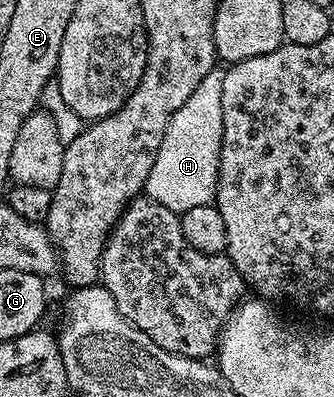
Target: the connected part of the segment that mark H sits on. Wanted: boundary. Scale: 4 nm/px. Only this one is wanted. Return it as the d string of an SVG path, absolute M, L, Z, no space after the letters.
M217 65L193 89L185 105L171 115L157 149L157 161L149 169L146 198L165 205L165 209L182 213L197 209L197 205L212 205L219 184L219 158L223 144L223 114L221 113L221 85L225 70Z

